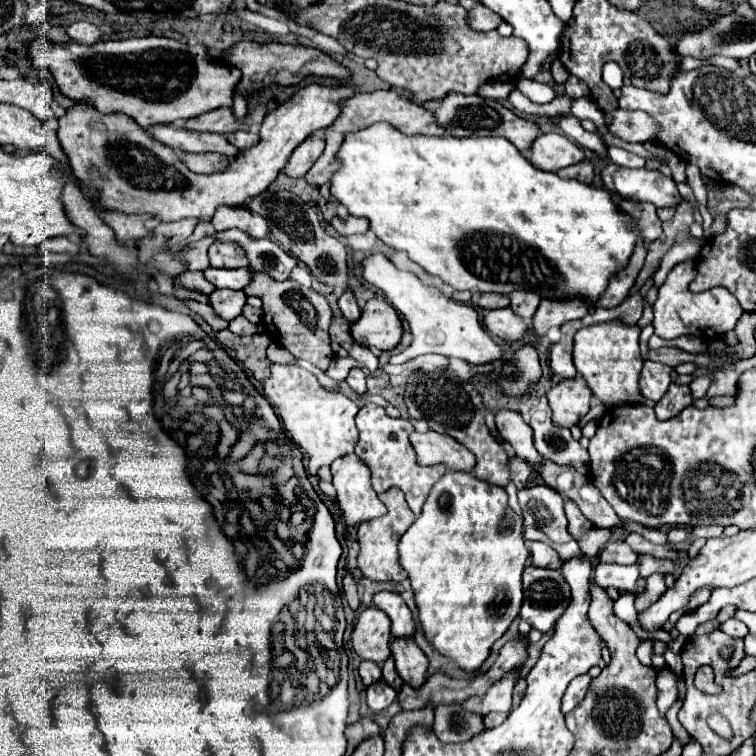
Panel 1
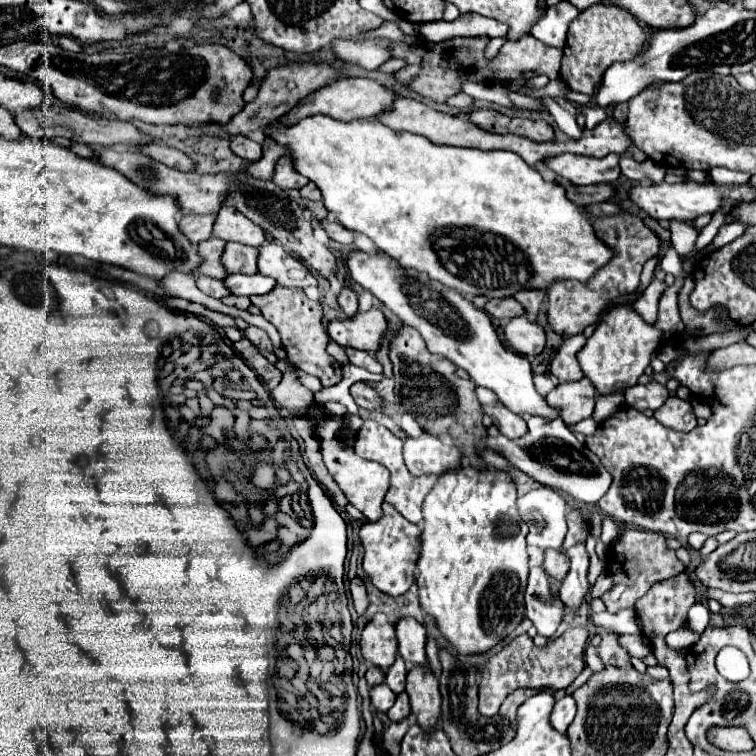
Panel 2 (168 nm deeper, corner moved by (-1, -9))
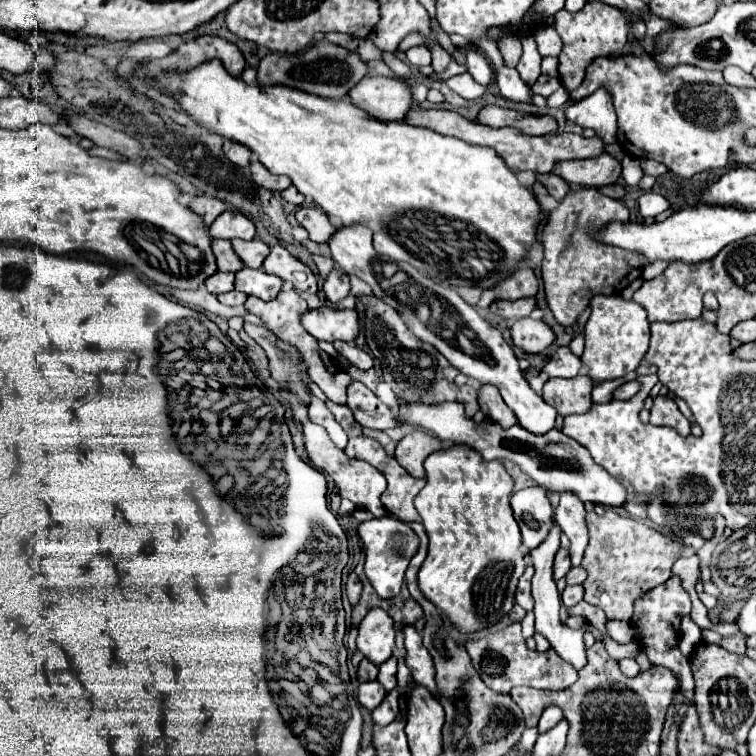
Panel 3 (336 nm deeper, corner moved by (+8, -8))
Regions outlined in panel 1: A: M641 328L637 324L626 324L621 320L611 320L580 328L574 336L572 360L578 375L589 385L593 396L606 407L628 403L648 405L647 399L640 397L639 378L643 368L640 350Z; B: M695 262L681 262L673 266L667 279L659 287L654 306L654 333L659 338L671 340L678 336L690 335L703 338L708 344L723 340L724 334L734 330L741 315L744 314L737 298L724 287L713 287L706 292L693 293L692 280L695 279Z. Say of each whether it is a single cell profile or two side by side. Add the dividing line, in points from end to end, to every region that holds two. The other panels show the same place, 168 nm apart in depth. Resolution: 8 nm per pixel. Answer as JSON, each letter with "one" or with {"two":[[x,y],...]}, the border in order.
{"A":"one","B":"one"}

